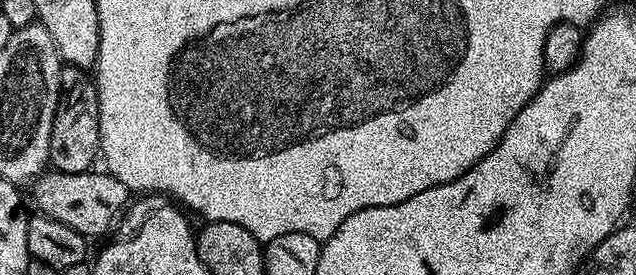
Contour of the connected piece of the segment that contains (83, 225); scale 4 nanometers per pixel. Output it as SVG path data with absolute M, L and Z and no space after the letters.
M57 170L47 171L33 181L34 204L39 213L72 226L81 236L93 238L102 236L114 224L114 219L122 212L126 204L128 189L105 170L91 170L80 174L68 174Z

